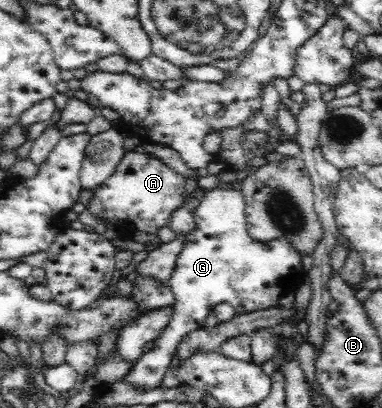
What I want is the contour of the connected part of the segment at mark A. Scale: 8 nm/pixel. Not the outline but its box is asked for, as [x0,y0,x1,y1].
[85,150,189,236]

